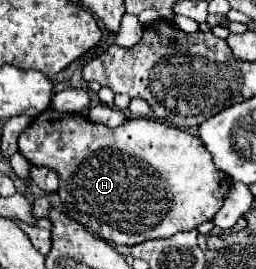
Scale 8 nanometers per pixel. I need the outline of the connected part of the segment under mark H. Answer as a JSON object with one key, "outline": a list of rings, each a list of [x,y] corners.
{"outline":[[[52,108],[38,114],[18,138],[20,154],[32,166],[44,166],[58,174],[58,198],[66,214],[110,244],[134,246],[152,238],[168,238],[212,220],[230,188],[230,178],[216,170],[200,140],[154,118],[130,118],[118,128],[98,124],[80,114],[60,114]]]}

